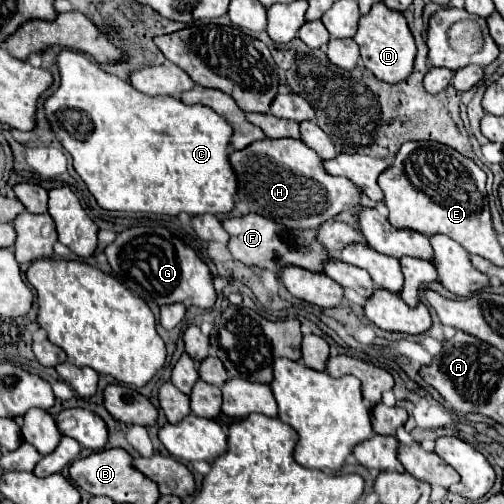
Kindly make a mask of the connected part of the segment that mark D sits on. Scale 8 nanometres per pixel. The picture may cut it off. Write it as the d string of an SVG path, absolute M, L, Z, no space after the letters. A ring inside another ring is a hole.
M376 3L368 15L360 17L360 27L358 33L354 35L354 41L360 47L360 55L366 69L370 69L380 81L400 83L412 73L414 57L416 57L414 37L408 29L404 15L384 7L384 3Z

